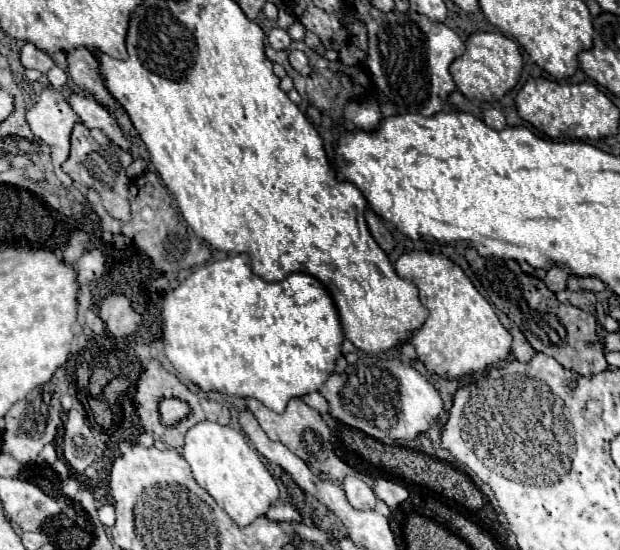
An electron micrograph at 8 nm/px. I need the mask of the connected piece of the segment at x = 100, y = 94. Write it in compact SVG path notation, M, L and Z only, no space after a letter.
M76 48L76 50L66 52L66 62L68 62L68 74L74 80L74 84L78 88L84 88L86 94L92 96L94 100L98 100L104 108L114 112L114 116L118 118L118 124L124 132L128 132L130 136L136 136L136 130L134 130L128 114L104 88L104 78L98 70L98 62L96 62L94 54L88 48Z

